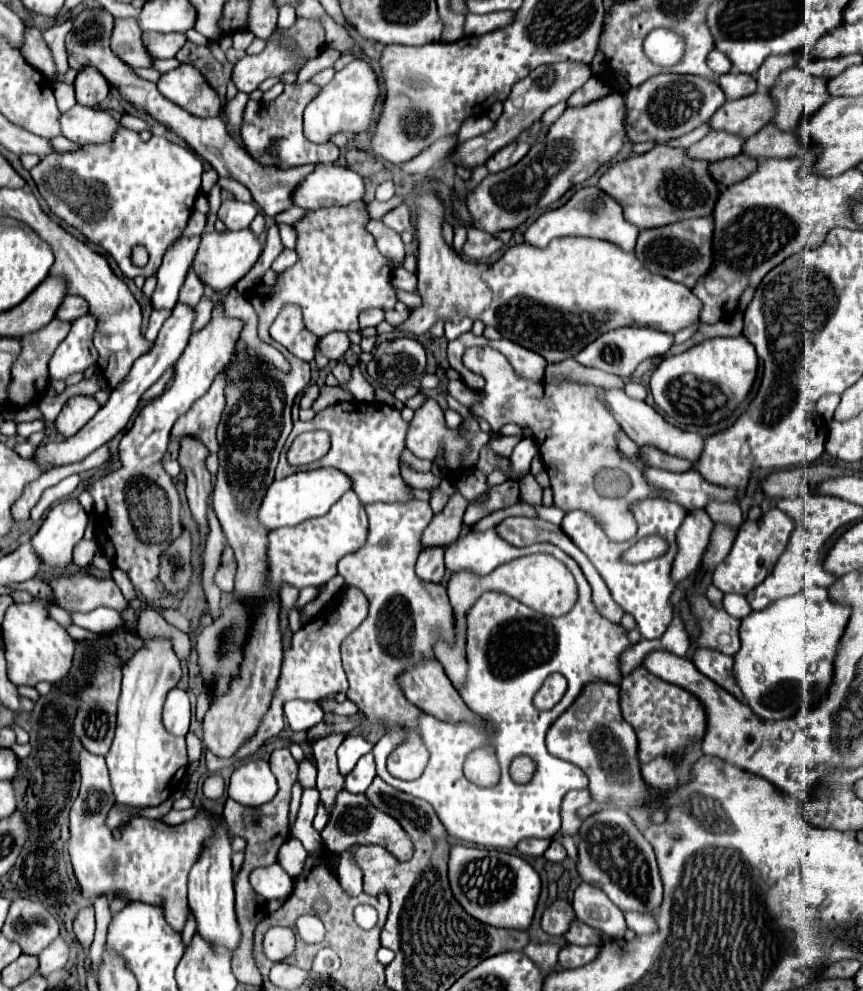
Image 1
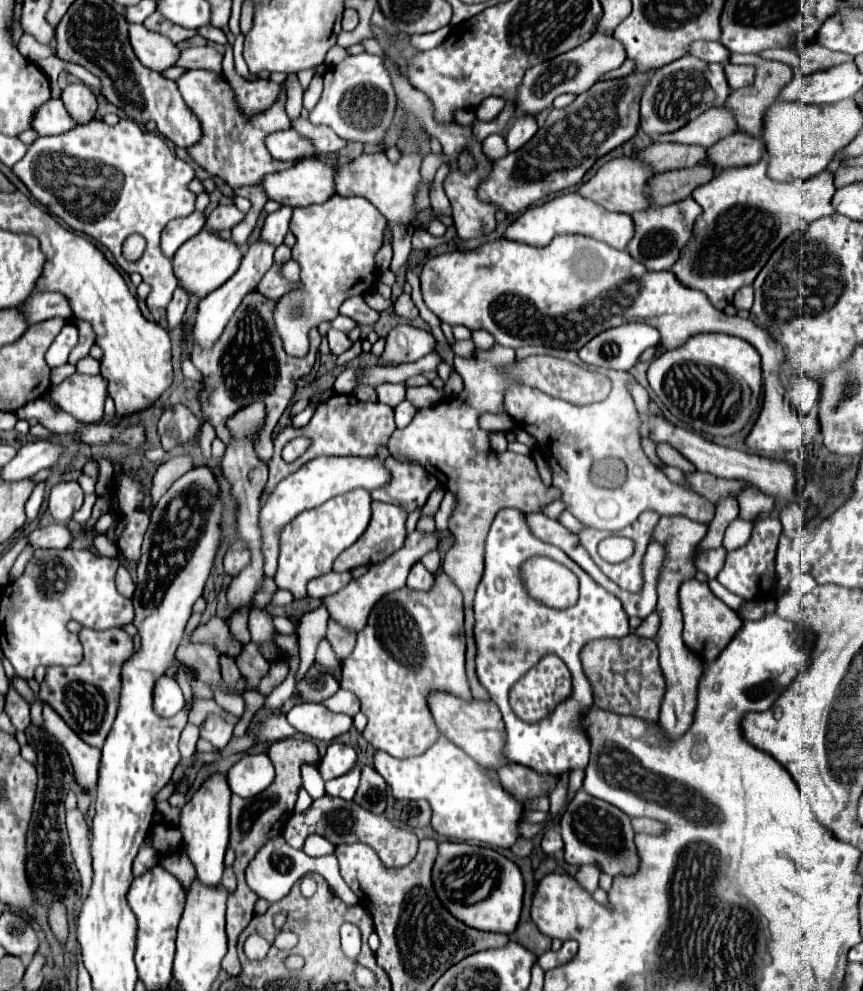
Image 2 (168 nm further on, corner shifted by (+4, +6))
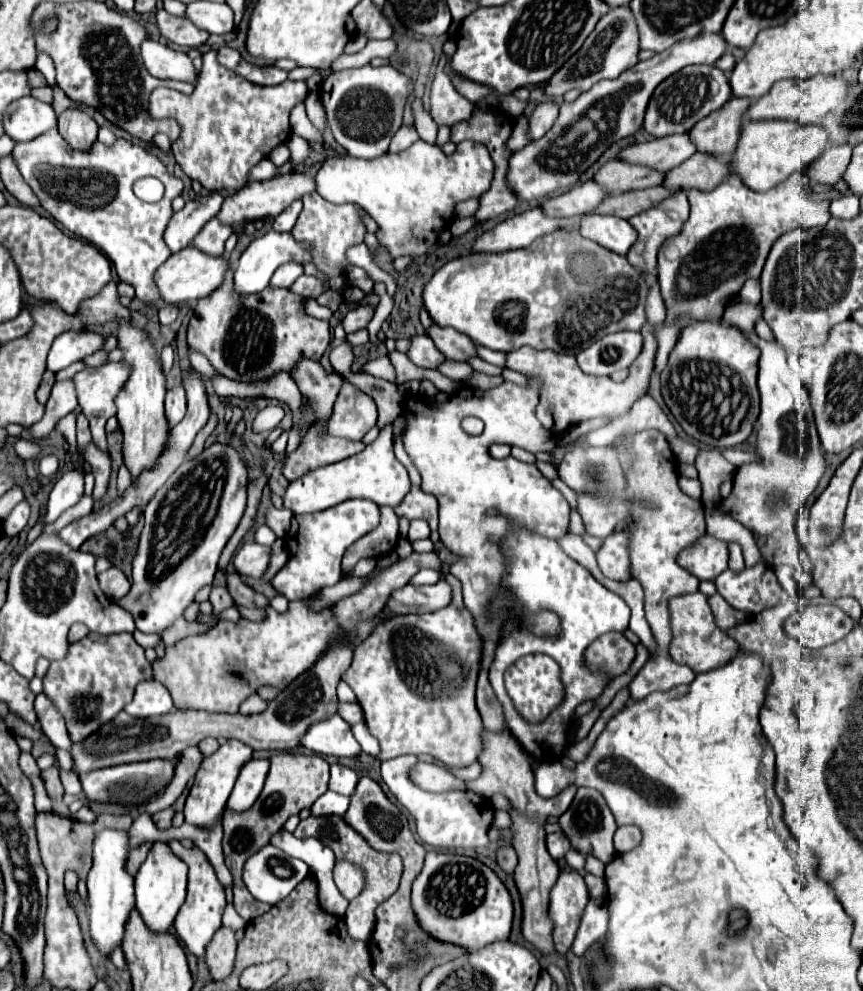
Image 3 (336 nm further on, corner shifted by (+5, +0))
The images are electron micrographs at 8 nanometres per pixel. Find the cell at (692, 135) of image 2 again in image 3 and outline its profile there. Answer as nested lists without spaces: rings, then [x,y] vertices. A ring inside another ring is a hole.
[[[682,133],[626,147],[624,151],[620,151],[618,159],[624,159],[628,163],[650,165],[660,171],[670,171],[684,163],[686,159],[690,159],[694,153],[696,153],[694,141],[690,141],[690,135]]]

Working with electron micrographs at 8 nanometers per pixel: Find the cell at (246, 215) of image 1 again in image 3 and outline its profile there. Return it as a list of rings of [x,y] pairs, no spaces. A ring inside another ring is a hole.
[[[212,219],[202,227],[198,237],[194,237],[192,245],[198,247],[200,251],[208,253],[208,255],[222,255],[224,253],[224,243],[230,235],[232,235],[230,225],[224,225],[218,219]]]

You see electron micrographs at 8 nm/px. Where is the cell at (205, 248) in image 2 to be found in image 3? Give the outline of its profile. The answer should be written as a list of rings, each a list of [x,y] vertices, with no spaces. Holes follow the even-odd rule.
[[[188,245],[186,249],[170,255],[168,261],[156,269],[154,281],[156,281],[164,301],[178,305],[178,303],[198,301],[198,299],[212,295],[222,285],[228,269],[230,269],[230,263],[224,257],[212,257],[212,255],[198,251],[194,245]]]

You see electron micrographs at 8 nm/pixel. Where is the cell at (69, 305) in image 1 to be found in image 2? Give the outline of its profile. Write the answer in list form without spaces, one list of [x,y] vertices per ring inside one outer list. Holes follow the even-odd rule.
[[[33,291],[29,295],[29,299],[21,305],[21,315],[27,319],[29,325],[47,321],[51,317],[63,317],[69,319],[71,317],[71,307],[67,303],[67,299],[59,293],[39,293]]]

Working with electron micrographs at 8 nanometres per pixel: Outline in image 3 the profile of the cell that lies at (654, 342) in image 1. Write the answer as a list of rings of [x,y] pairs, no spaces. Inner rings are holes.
[[[620,331],[606,335],[578,353],[578,365],[588,375],[612,375],[626,369],[640,355],[644,337],[638,331]]]

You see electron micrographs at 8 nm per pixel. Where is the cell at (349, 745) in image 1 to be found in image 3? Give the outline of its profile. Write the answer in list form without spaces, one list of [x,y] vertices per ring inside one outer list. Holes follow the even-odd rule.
[[[332,763],[330,765],[330,785],[328,789],[342,793],[342,795],[352,795],[358,783],[358,773],[346,765]]]

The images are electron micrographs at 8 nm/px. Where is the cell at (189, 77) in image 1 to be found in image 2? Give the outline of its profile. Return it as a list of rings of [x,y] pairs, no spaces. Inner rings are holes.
[[[209,69],[187,71],[183,77],[177,79],[177,85],[187,107],[199,119],[203,131],[203,137],[195,143],[195,147],[187,149],[187,153],[209,175],[223,179],[231,189],[239,189],[245,185],[257,185],[261,183],[263,175],[277,173],[293,165],[287,161],[275,161],[265,147],[267,135],[291,127],[291,121],[285,115],[285,101],[287,101],[285,83],[281,85],[279,99],[269,109],[253,115],[251,119],[243,115],[243,111],[239,111],[239,105],[235,103],[235,93],[221,73]]]

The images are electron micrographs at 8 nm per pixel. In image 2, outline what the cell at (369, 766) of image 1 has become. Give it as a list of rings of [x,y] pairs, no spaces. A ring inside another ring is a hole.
[[[355,767],[355,771],[349,771],[347,775],[343,775],[339,779],[327,781],[325,793],[331,797],[341,797],[345,801],[351,801],[357,791],[357,785],[359,785],[359,767]]]

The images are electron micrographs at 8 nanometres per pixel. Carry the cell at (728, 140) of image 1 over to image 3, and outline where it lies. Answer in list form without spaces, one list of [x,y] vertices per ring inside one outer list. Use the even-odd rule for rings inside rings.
[[[614,159],[606,163],[594,179],[602,183],[610,195],[618,195],[632,189],[646,189],[646,187],[658,187],[662,185],[666,173],[658,169],[650,169],[646,165],[628,165],[622,159]]]

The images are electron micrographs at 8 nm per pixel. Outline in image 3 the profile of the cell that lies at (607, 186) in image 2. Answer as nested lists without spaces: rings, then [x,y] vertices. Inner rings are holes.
[[[594,179],[572,187],[568,193],[552,197],[542,203],[542,209],[550,217],[572,217],[572,215],[586,215],[592,213],[610,193],[602,189]]]

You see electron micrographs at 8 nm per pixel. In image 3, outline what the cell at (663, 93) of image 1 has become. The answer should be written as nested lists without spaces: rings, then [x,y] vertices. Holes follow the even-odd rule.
[[[688,65],[682,71],[664,79],[656,87],[656,91],[648,103],[648,109],[646,109],[644,129],[652,137],[688,133],[700,119],[704,119],[712,111],[720,109],[730,99],[730,95],[732,95],[730,83],[728,83],[724,71],[720,71],[714,65]]]

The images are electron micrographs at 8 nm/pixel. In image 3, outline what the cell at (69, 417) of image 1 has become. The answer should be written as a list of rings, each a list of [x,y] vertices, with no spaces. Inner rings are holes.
[[[106,363],[102,367],[96,369],[84,369],[80,373],[74,375],[74,387],[76,387],[76,397],[78,397],[78,405],[82,409],[82,413],[88,417],[90,421],[90,431],[92,431],[92,441],[100,451],[108,451],[106,447],[106,431],[104,425],[106,421],[116,415],[116,405],[114,405],[114,397],[118,395],[118,391],[124,387],[126,379],[128,379],[128,369],[122,363]]]

